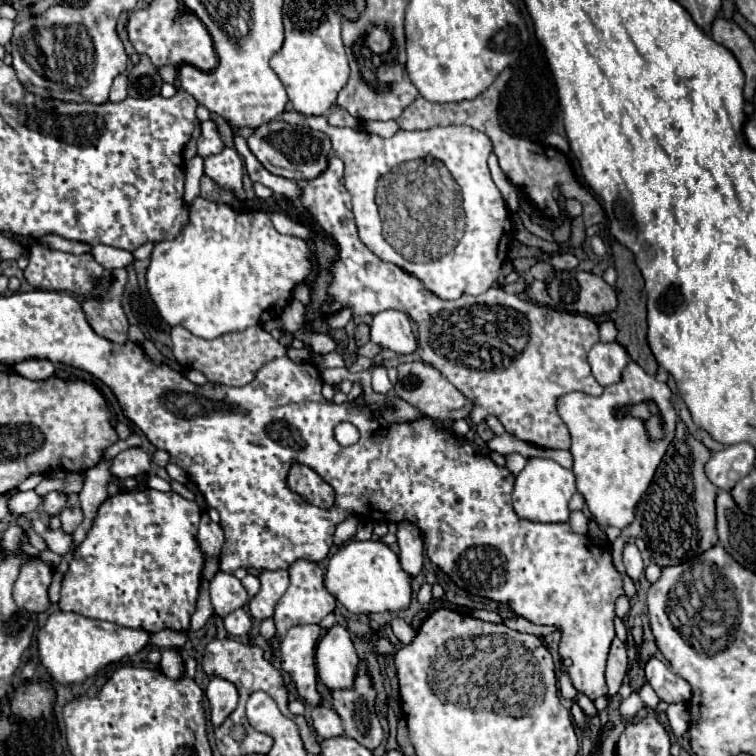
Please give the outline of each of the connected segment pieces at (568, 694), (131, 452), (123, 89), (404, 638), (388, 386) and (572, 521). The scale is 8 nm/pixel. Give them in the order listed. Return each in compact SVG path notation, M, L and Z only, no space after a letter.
M563 672L559 676L559 690L561 690L563 698L571 698L571 700L577 698L577 690L575 690L575 686L573 686L573 682L571 682L571 678L569 678L567 672Z
M127 448L117 454L111 462L111 472L115 478L129 478L129 476L143 476L151 470L151 458L141 448Z
M119 74L115 80L113 80L113 86L111 86L111 96L109 100L111 102L121 102L127 98L127 78L123 74Z
M401 620L401 622L391 622L391 630L393 630L393 634L395 634L403 644L409 644L409 642L413 640L413 636L415 636L415 630L413 630L409 624L405 624L403 620Z
M375 366L373 368L373 390L379 394L387 394L393 390L393 384L387 378L387 370L385 366Z
M571 512L569 518L569 526L577 532L577 534L587 534L587 516L583 512Z

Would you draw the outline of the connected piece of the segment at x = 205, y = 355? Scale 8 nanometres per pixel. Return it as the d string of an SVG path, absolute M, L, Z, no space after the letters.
M175 326L171 330L171 340L173 340L173 354L177 358L177 362L185 368L193 368L199 370L207 376L209 382L213 384L225 384L225 386L245 386L251 384L257 376L257 372L271 362L273 358L285 356L287 348L279 344L279 340L275 340L269 332L265 332L261 326L251 326L243 332L233 332L233 334L225 334L219 336L215 340L205 340L199 338L195 334L191 334L189 330Z

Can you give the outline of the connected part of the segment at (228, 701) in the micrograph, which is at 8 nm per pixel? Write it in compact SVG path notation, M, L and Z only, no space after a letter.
M213 678L205 690L205 696L211 706L211 722L217 728L237 706L237 688L235 684L229 684L229 680Z

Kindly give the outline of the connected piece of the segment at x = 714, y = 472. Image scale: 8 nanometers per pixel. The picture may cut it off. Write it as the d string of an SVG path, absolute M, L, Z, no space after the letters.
M751 444L727 446L721 452L713 452L705 464L709 480L717 488L733 488L755 464L755 448Z

